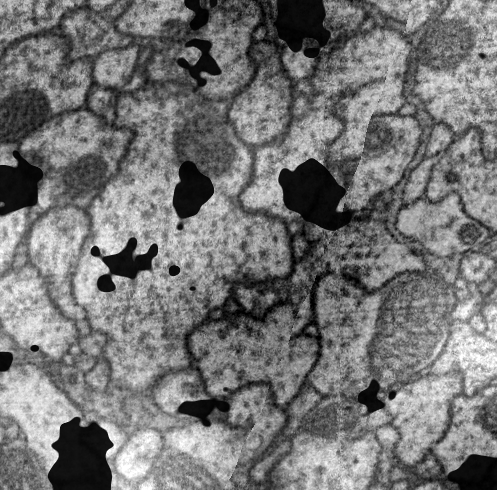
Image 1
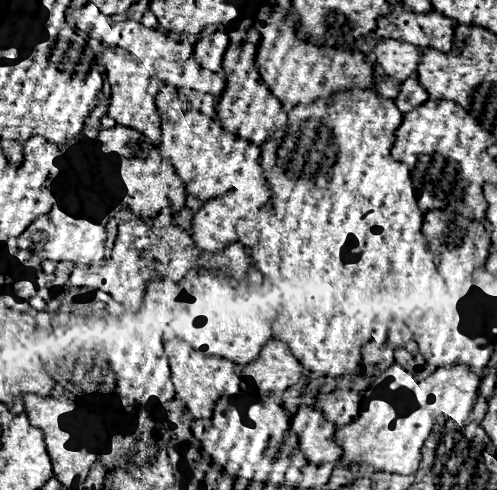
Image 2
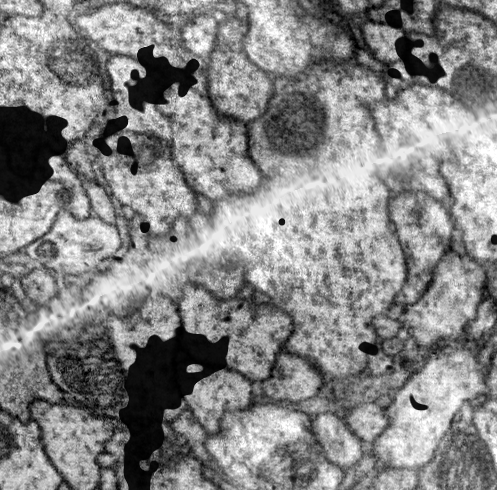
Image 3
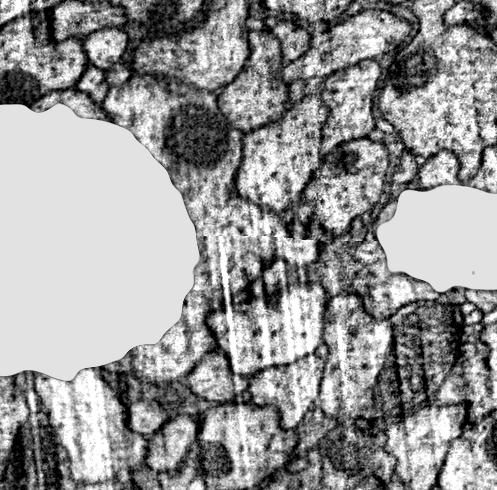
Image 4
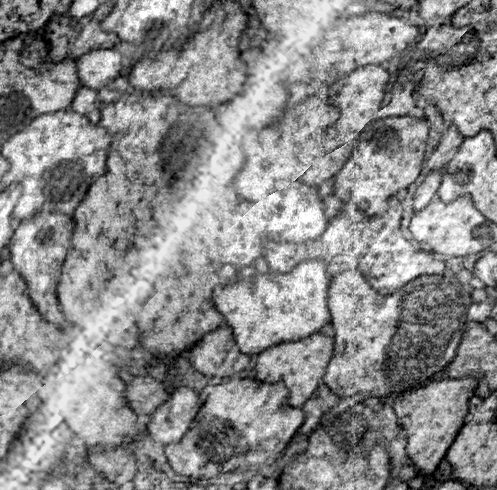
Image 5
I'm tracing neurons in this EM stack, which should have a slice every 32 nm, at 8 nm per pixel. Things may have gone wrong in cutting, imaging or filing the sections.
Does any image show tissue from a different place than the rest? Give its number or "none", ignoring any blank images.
none

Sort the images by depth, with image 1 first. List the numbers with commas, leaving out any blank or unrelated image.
1, 3, 5, 4, 2

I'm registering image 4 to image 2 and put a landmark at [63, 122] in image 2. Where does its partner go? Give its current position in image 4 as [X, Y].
[418, 136]

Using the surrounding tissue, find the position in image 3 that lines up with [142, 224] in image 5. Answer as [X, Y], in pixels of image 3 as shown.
[322, 202]

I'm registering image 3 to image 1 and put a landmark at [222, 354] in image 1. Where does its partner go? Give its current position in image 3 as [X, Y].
[255, 338]

